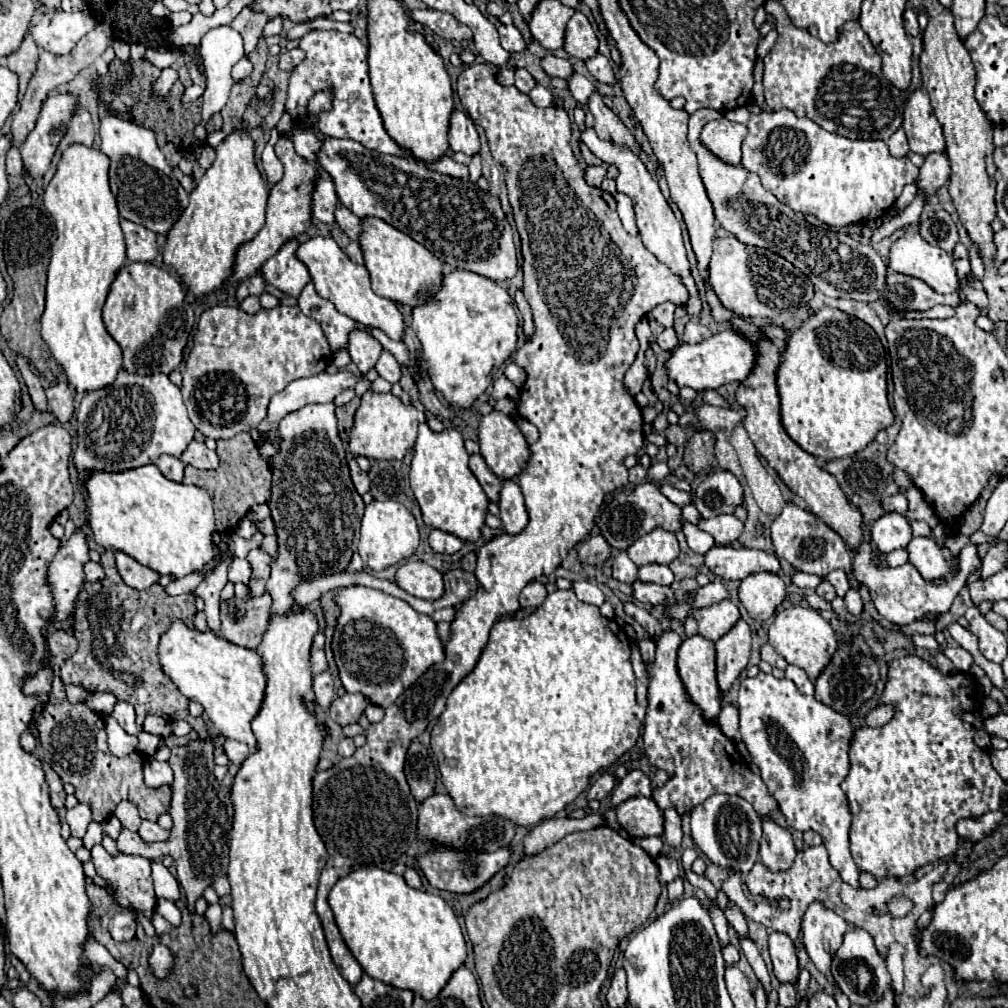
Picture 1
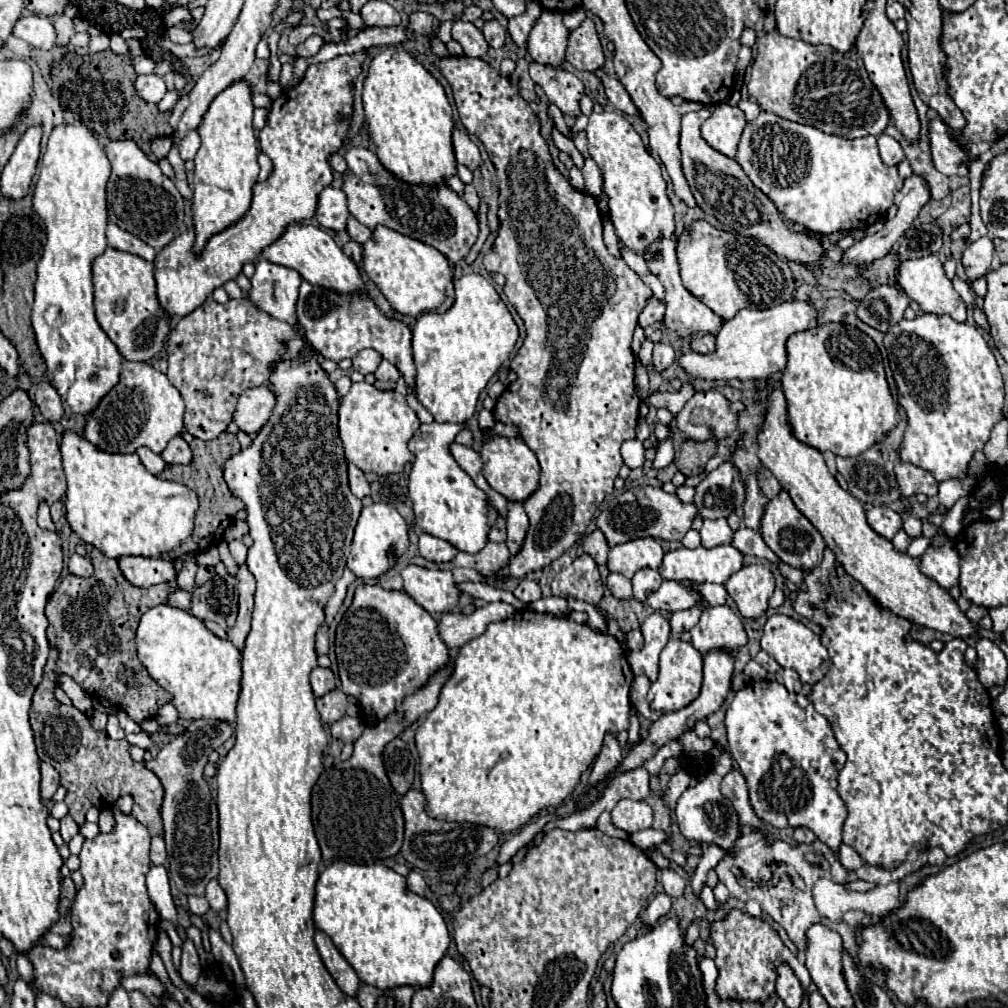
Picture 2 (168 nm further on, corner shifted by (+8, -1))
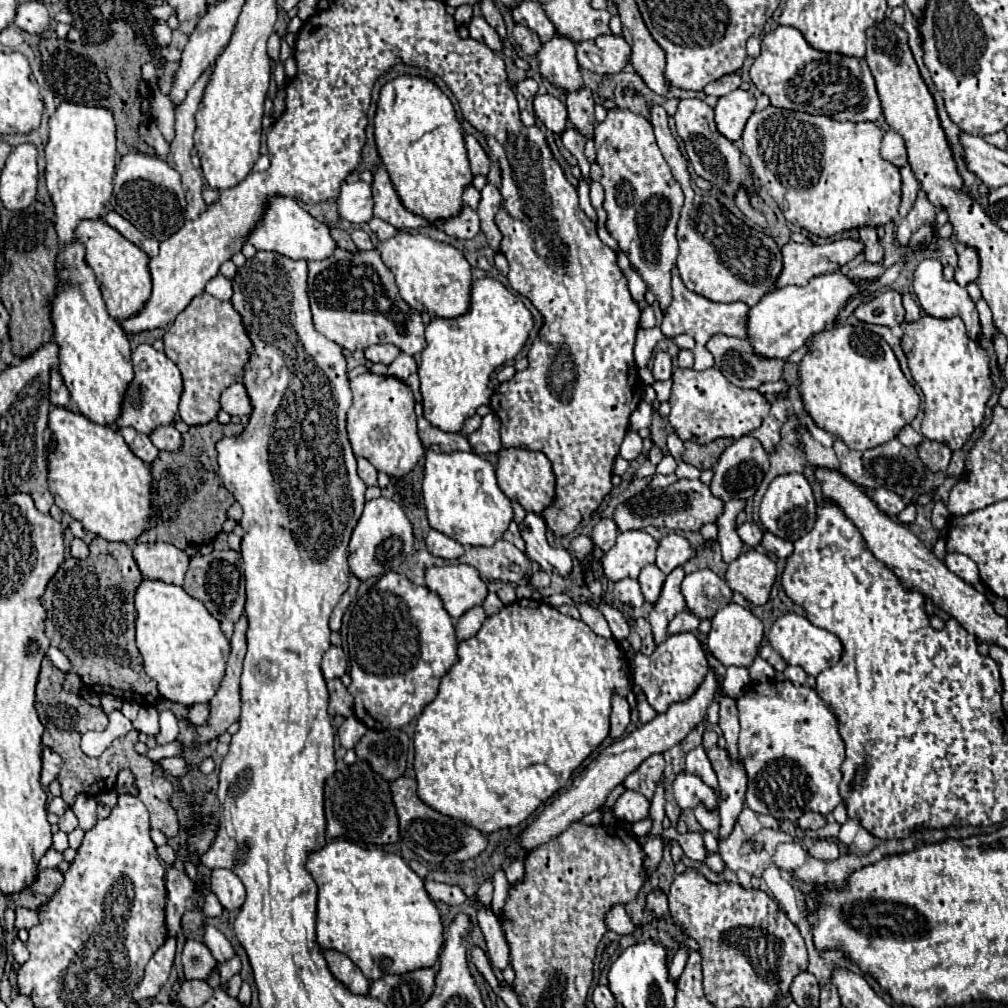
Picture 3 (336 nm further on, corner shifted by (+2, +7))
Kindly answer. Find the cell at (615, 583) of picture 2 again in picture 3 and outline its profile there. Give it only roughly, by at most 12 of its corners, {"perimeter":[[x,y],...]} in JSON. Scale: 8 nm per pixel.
{"perimeter":[[638,580],[616,582],[614,598],[626,606],[644,602]]}

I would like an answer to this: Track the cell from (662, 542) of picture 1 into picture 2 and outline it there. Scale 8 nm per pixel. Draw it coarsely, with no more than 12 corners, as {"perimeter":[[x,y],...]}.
{"perimeter":[[656,538],[614,546],[608,570],[632,578],[640,568],[660,568]]}

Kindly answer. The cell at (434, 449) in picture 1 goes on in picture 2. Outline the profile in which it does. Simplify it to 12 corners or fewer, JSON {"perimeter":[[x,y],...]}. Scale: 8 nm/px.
{"perimeter":[[420,424],[416,524],[476,554],[498,512],[448,446],[460,424]]}

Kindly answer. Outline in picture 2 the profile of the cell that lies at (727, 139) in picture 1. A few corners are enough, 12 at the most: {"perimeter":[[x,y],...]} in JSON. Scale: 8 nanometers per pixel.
{"perimeter":[[720,104],[702,124],[702,138],[734,158],[746,116]]}

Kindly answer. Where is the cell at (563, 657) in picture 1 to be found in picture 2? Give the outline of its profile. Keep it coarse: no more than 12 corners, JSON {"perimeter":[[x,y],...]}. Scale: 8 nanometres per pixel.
{"perimeter":[[528,608],[416,730],[432,818],[514,832],[628,728],[620,642]]}

